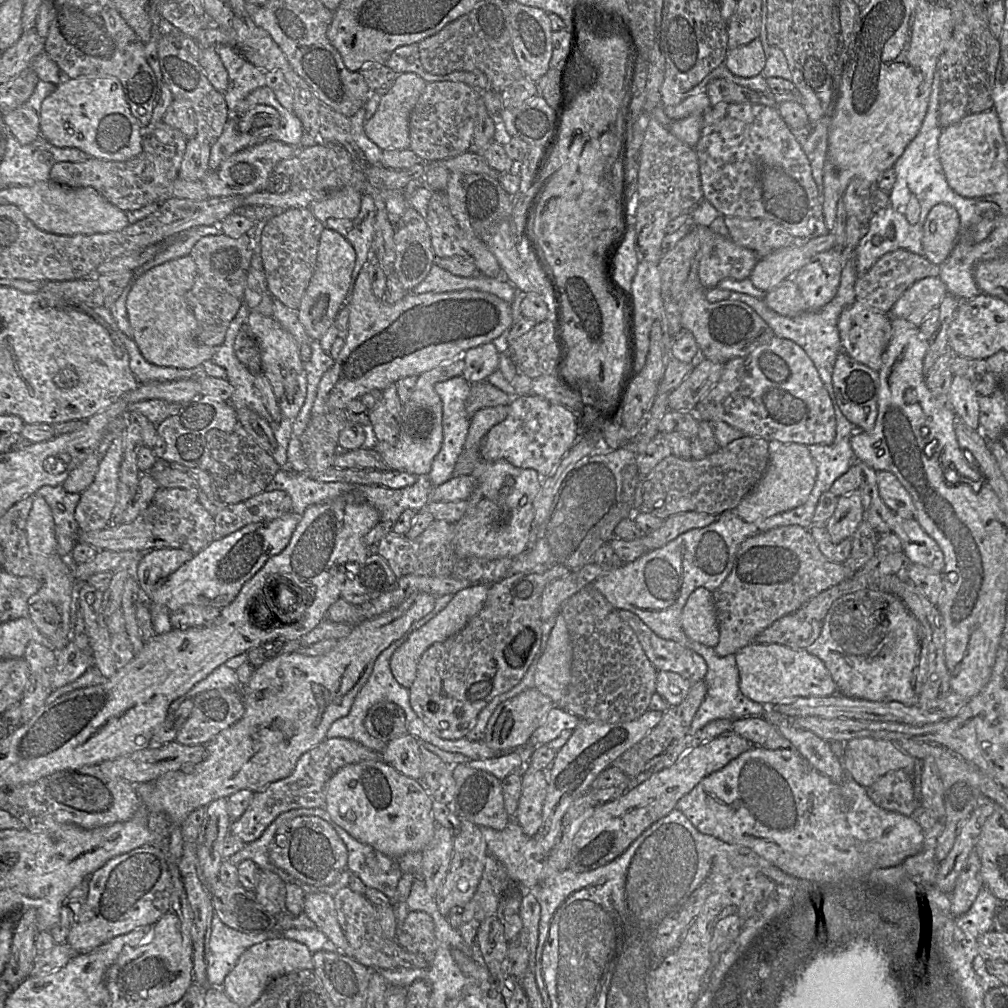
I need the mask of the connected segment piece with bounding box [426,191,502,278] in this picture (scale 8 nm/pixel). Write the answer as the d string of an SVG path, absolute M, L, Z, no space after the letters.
M446 191L432 193L428 203L426 223L430 229L432 248L436 257L460 256L475 264L482 275L491 278L499 276L502 268L498 260L481 238L465 231L459 226L451 213Z

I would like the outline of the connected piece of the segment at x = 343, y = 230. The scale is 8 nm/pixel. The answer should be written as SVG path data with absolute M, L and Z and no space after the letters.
M362 195L358 216L353 219L329 218L325 227L340 233L353 246L356 252L355 266L347 293L345 304L349 300L356 279L371 255L375 237L376 206L370 195Z

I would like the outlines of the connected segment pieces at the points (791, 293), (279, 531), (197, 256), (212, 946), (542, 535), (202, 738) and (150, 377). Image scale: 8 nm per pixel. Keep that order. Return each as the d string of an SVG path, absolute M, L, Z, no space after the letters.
M793 278L785 279L767 291L764 302L771 310L786 317L795 317L809 311Z
M290 512L271 521L248 524L221 539L214 539L169 575L151 595L151 601L165 605L169 611L187 604L216 608L227 606L235 599L244 583L270 557L279 554L288 545L301 517L302 515Z
M223 233L208 235L193 246L189 255L196 263L197 272L192 288L186 292L186 302L197 321L198 343L213 347L223 343L229 324L243 303L252 254L252 241L248 233L238 238Z
M215 914L211 921L211 935L207 960L207 983L221 987L240 956L254 944L268 939L268 932L243 933L225 925Z
M658 433L648 444L645 453L637 454L630 446L622 446L615 450L597 449L591 455L582 458L569 472L559 488L549 514L539 526L539 538L531 549L512 558L509 575L516 573L542 573L555 565L563 565L571 571L579 569L592 562L595 552L614 537L614 529L618 523L627 517L632 517L633 507L622 499L622 471L630 463L636 463L639 471L639 481L664 458L672 455L672 449L661 433Z
M239 689L205 690L196 694L193 702L193 709L175 738L176 742L183 745L206 745L244 714Z
M120 334L120 339L123 341L129 355L129 367L139 384L184 378L198 379L198 377L208 376L204 373L202 364L191 369L179 369L151 364L142 356L133 339L128 338L124 334Z

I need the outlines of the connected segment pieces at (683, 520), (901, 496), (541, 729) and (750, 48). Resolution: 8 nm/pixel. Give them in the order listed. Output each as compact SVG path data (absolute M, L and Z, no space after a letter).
M683 512L673 515L664 520L663 525L644 534L644 544L647 551L665 546L676 539L679 535L697 528L704 528L715 522L718 516L706 513Z
M877 471L878 489L884 503L901 518L914 518L915 506L911 495L890 471Z
M553 706L542 724L532 733L529 744L533 747L547 745L564 730L573 730L580 718L560 706Z
M759 38L747 45L728 51L725 65L734 75L752 78L761 74L766 66L766 54Z

